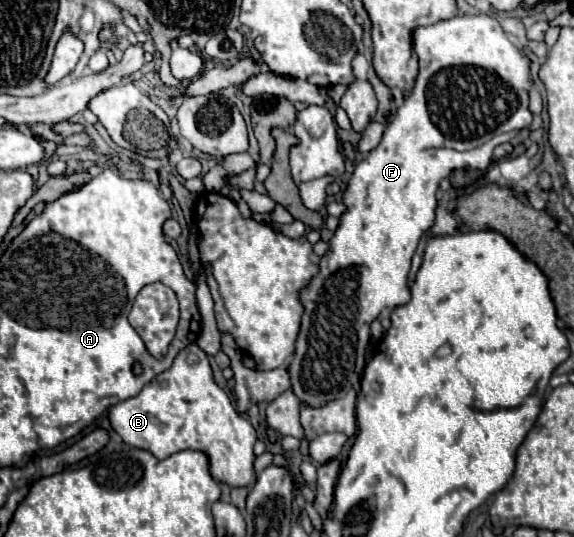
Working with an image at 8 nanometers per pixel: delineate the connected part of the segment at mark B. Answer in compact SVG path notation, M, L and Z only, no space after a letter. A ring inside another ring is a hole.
M197 342L183 348L171 368L145 384L135 398L111 406L109 422L125 444L149 450L159 460L187 448L203 450L209 456L215 480L229 486L247 486L257 478L253 470L255 428L237 414L229 396L215 384L209 358Z

